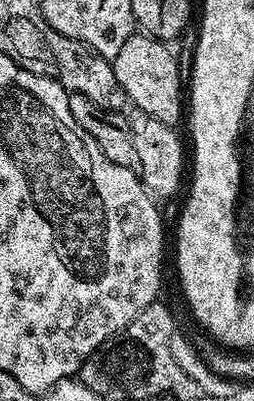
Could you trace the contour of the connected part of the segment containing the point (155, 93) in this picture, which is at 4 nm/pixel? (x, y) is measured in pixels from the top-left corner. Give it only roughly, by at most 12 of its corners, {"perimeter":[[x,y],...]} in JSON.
{"perimeter":[[127,38],[111,61],[126,101],[183,120],[181,68],[168,43]]}

